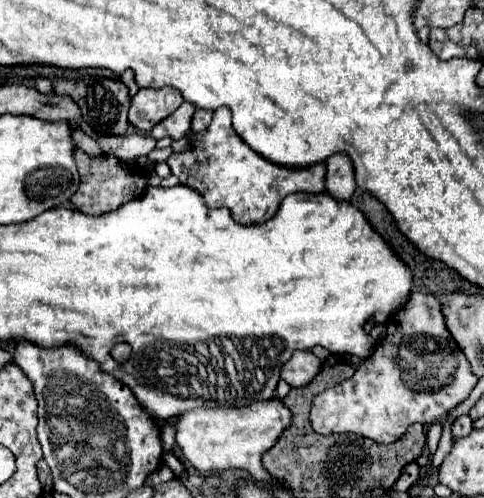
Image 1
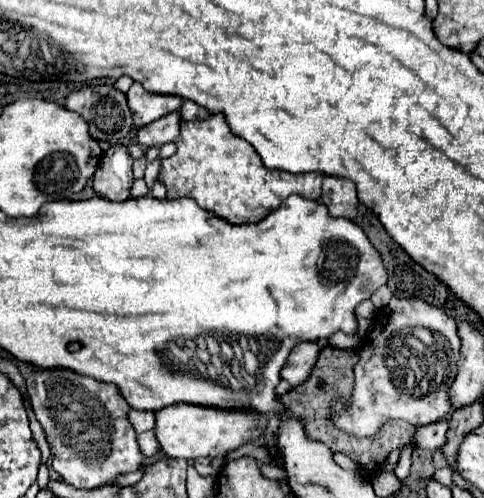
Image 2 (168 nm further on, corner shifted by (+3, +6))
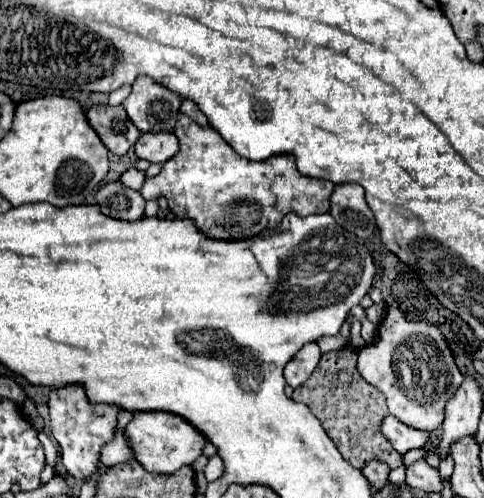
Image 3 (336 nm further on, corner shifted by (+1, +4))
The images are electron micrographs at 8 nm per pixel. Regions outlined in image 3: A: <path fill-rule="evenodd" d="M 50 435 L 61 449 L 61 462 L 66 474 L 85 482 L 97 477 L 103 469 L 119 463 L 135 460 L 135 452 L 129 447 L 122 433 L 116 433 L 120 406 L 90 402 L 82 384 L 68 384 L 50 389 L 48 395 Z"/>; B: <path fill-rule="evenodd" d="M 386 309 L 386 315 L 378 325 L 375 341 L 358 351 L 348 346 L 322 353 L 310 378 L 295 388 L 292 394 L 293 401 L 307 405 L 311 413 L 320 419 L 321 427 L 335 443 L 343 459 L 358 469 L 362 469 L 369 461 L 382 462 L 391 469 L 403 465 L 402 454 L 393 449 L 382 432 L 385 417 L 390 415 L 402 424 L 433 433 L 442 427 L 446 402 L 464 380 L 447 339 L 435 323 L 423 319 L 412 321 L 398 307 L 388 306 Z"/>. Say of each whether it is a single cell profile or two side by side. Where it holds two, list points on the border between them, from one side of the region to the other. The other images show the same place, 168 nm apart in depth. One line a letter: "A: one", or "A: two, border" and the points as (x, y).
A: two, border (116, 433), (101, 449), (101, 463), (105, 467)
B: two, border (357, 351), (356, 369), (381, 394), (388, 414)

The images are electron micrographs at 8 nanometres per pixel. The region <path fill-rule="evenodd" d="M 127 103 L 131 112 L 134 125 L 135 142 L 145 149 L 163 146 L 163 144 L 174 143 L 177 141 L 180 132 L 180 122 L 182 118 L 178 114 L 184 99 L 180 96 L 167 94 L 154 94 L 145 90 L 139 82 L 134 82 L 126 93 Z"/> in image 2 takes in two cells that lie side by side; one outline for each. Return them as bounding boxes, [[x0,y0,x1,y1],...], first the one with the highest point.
[[126,82,184,130],[134,112,182,149]]

